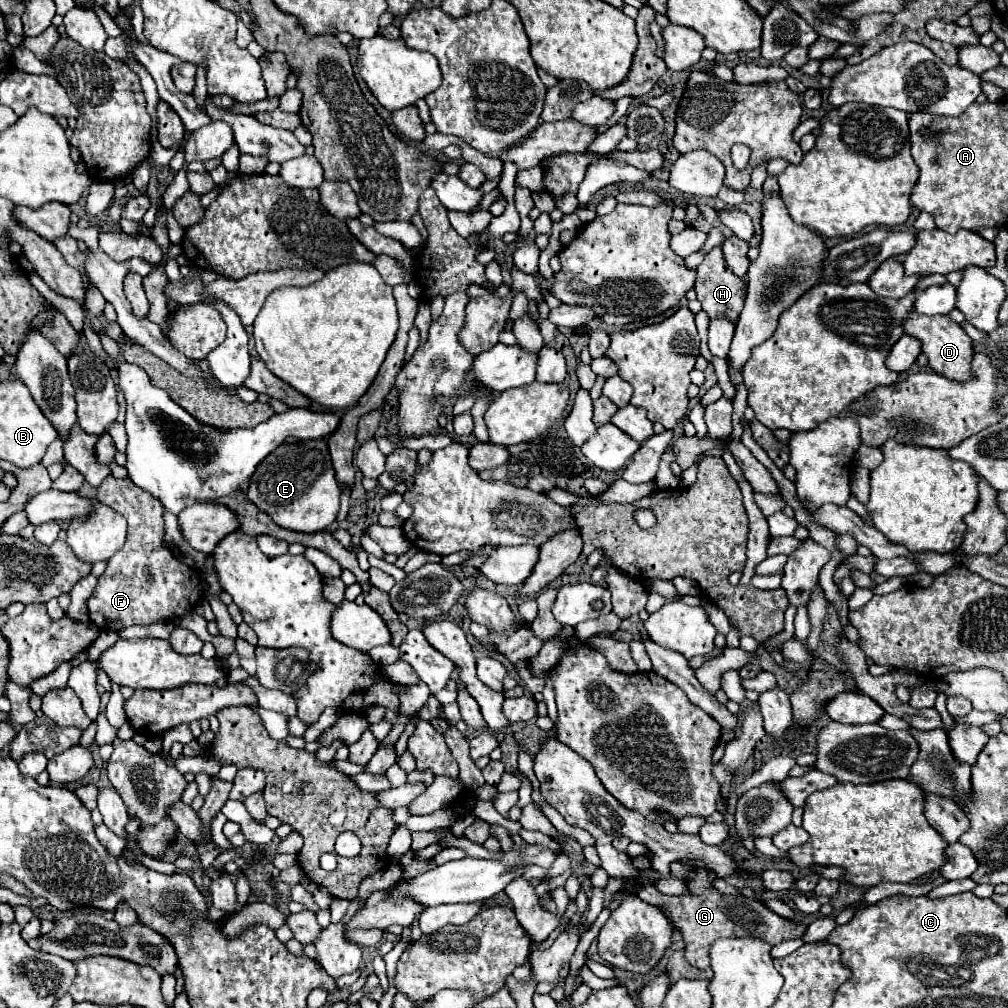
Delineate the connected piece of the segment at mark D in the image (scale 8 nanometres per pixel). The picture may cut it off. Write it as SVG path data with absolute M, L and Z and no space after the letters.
M915 309L909 311L909 315L901 323L903 331L923 343L923 355L929 359L929 365L935 373L947 375L953 381L965 381L969 377L971 357L973 357L973 343L963 331L959 323L955 323L949 315L923 315Z

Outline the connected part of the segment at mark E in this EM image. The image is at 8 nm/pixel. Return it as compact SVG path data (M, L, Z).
M311 439L299 443L283 443L257 467L253 483L249 485L247 499L253 501L263 513L267 513L279 527L317 533L325 531L337 521L339 513L339 483L331 465L325 439Z

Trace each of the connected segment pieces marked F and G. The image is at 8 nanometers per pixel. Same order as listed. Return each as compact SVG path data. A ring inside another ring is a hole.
M109 475L97 487L97 499L121 513L127 519L125 547L109 559L105 573L99 577L97 587L87 601L89 619L101 629L111 625L149 625L157 621L177 619L185 611L193 609L193 587L199 585L199 571L189 567L165 543L165 521L161 503L147 491L137 491L129 477L117 479Z
M705 869L697 871L697 877L693 883L687 883L689 893L685 897L675 897L675 895L661 895L653 885L643 883L639 889L639 897L651 905L665 907L665 913L675 921L675 925L681 929L683 939L685 939L685 957L691 965L699 969L711 969L709 961L709 949L715 943L715 939L723 937L753 937L761 939L769 945L777 945L781 941L789 939L801 939L803 933L807 931L807 925L795 921L795 919L785 919L777 913L773 913L765 903L749 897L737 897L737 895L723 895L719 893L711 881L707 879ZM763 927L763 929L759 929Z

